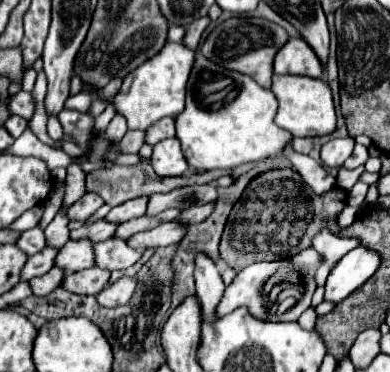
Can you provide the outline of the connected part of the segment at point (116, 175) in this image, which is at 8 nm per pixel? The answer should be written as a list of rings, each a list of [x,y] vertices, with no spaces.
[[[135,164],[135,166],[111,166],[103,170],[95,170],[85,176],[85,190],[99,194],[105,204],[109,206],[119,206],[131,198],[139,196],[151,196],[155,192],[171,192],[181,186],[191,186],[191,184],[211,184],[221,176],[231,176],[233,170],[211,170],[211,172],[193,172],[193,174],[183,174],[175,178],[161,178],[155,174],[151,164]]]

